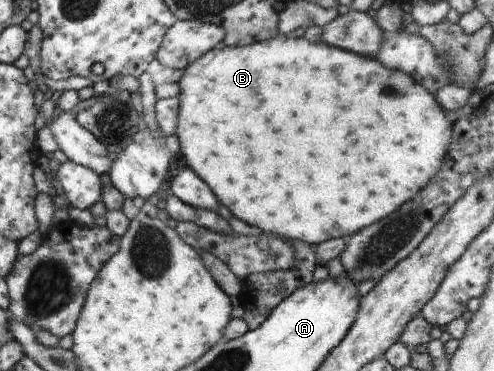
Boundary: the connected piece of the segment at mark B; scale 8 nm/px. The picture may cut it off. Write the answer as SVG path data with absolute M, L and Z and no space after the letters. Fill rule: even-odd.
M278 36L265 41L255 42L246 46L236 45L233 46L218 46L216 49L209 50L202 54L200 58L192 61L186 68L183 76L178 82L179 84L179 111L178 120L176 124L175 134L178 137L178 142L181 146L182 154L186 158L188 168L195 171L195 173L213 190L213 193L217 196L220 204L226 206L236 218L244 220L246 224L250 226L258 226L264 233L270 234L271 236L283 236L285 240L296 239L305 242L309 245L319 245L320 243L326 242L328 239L349 237L354 232L358 232L360 228L366 228L368 224L374 224L379 220L382 220L385 216L393 213L400 205L403 205L408 199L412 198L413 194L416 194L429 180L434 176L435 172L441 167L442 161L445 159L447 153L447 146L451 139L452 125L451 122L446 118L444 108L438 104L435 96L427 89L424 88L416 79L401 70L390 70L386 68L380 61L372 57L364 57L362 55L351 53L339 49L338 47L331 47L324 42L310 43L304 37L290 38L287 36ZM272 148L274 152L280 152L280 156L288 156L284 158L284 162L280 162L276 158L274 166L272 166Z

